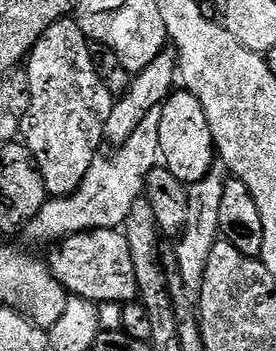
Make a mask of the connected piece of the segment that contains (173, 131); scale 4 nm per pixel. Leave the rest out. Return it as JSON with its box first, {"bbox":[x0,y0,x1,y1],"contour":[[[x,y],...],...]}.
{"bbox":[160,89,215,184],"contour":[[[177,89],[161,104],[160,109],[160,162],[167,169],[171,169],[171,173],[175,173],[175,177],[179,177],[183,184],[203,181],[203,177],[207,177],[207,173],[213,168],[215,148],[211,125],[207,125],[207,113],[203,105],[199,105],[199,97],[195,97],[190,91]]]}

